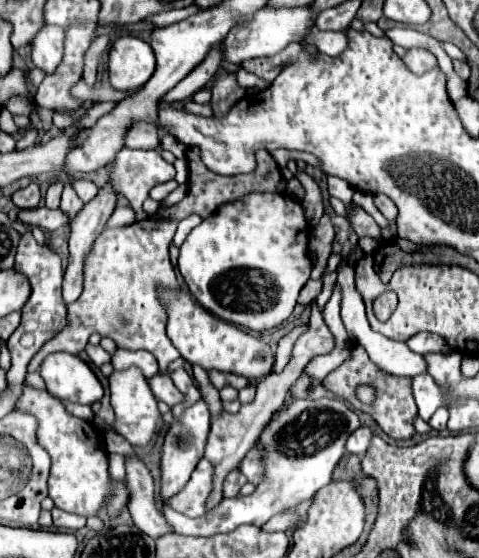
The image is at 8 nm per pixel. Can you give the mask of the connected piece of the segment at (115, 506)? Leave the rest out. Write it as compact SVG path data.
M25 385L25 391L17 403L17 409L27 411L37 417L39 421L39 443L51 455L51 477L49 477L49 497L53 499L55 507L77 513L83 517L93 517L97 511L107 505L109 517L117 517L121 509L127 505L127 487L123 481L115 483L109 477L109 461L107 453L101 449L95 429L83 421L73 417L65 411L59 399L49 395L47 391L37 391Z

